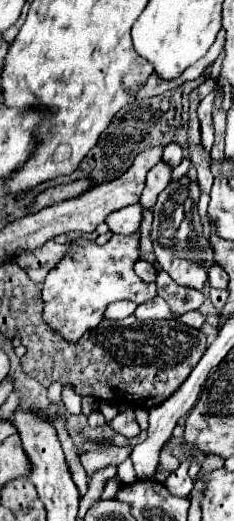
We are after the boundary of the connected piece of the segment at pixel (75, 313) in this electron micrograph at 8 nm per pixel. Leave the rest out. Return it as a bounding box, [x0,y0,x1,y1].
[43,233,157,343]

